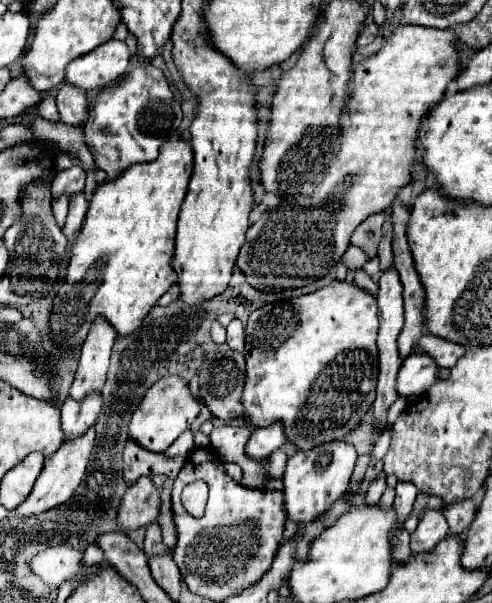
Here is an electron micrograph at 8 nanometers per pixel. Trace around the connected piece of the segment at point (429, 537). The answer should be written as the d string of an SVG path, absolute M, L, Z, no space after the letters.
M425 511L425 515L419 519L417 531L411 535L411 551L431 551L443 537L447 537L447 533L449 525L445 515L439 511Z

